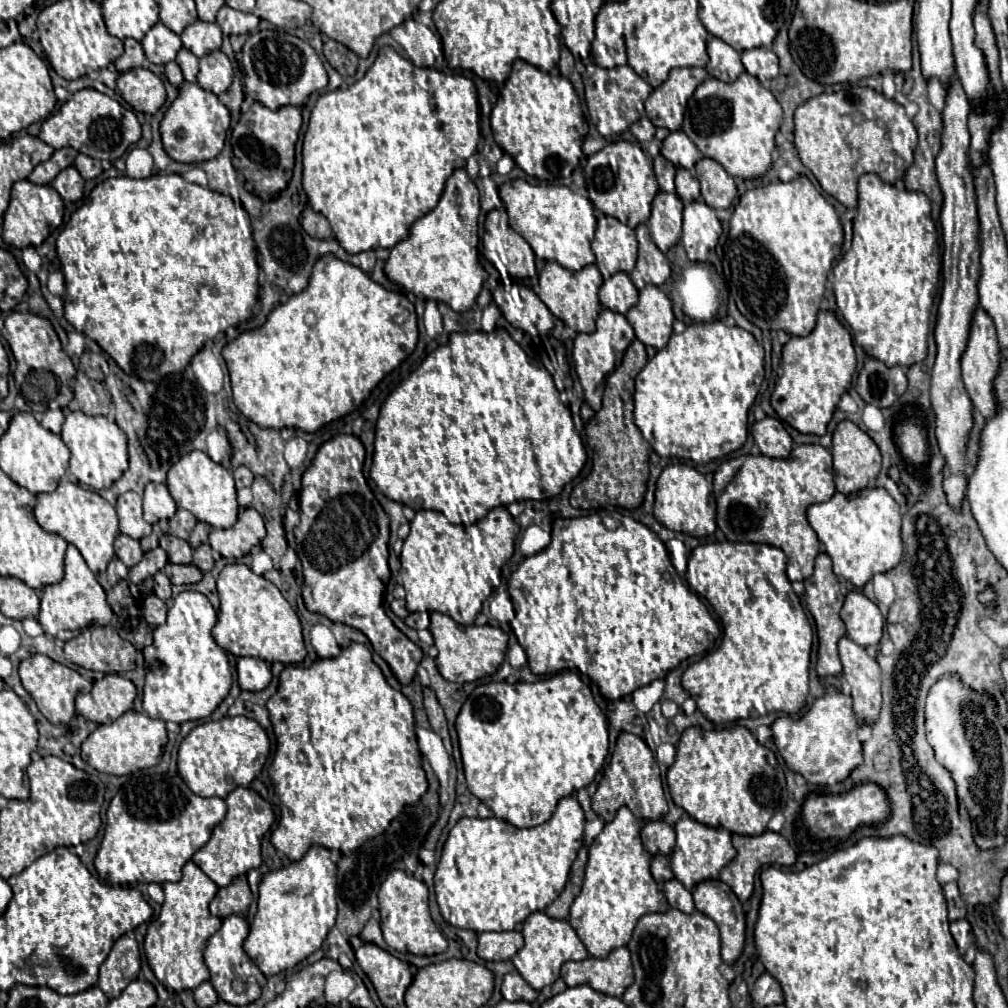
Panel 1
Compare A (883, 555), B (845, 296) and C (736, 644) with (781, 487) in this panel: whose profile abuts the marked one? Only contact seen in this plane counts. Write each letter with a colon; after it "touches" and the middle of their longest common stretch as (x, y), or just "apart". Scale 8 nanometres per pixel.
A: touches (810, 524)
B: apart
C: touches (770, 545)

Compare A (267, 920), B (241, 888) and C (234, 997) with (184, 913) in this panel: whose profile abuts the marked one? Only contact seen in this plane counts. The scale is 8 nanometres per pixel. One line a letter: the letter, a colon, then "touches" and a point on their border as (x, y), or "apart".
A: apart
B: touches (210, 902)
C: touches (205, 947)

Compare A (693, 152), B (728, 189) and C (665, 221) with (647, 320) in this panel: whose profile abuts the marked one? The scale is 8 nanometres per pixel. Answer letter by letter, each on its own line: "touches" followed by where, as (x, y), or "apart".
A: apart
B: apart
C: apart

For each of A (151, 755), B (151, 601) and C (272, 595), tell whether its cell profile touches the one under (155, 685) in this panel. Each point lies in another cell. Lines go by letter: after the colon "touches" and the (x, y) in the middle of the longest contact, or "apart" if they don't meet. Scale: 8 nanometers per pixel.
A: touches (153, 717)
B: touches (165, 617)
C: touches (214, 638)

